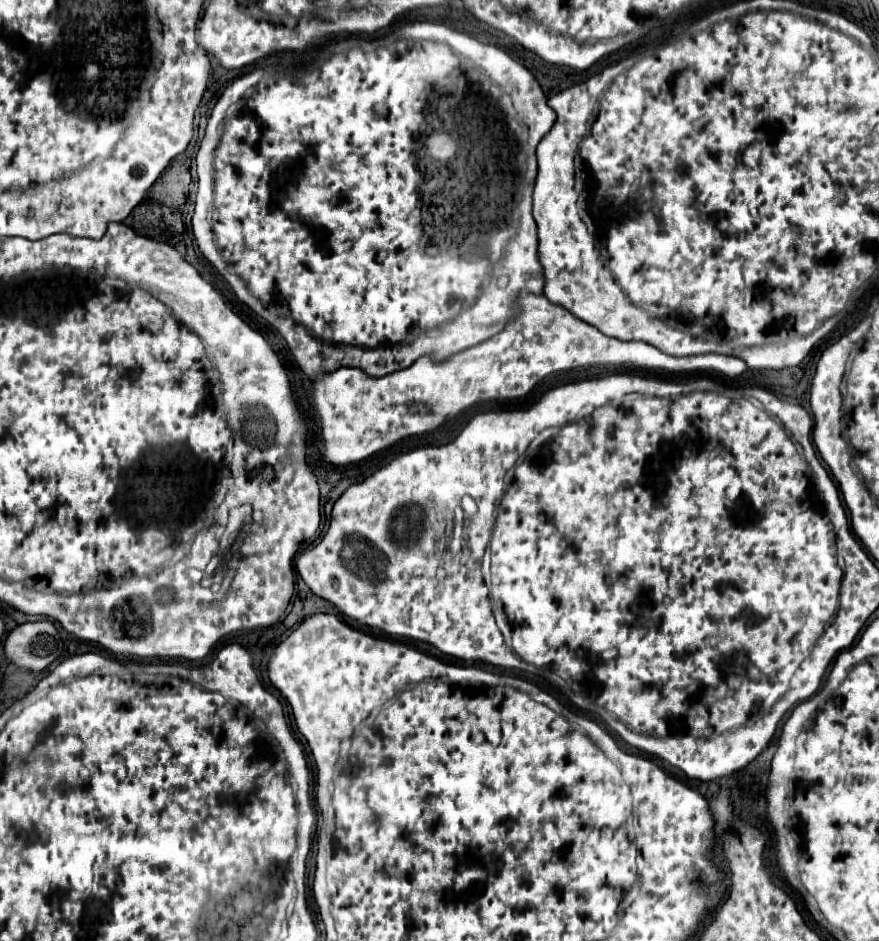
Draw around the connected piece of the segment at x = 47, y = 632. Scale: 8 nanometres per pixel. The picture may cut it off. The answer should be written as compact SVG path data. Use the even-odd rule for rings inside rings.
M46 621L16 625L4 639L4 655L10 663L28 671L42 671L62 653L62 639L56 627Z

